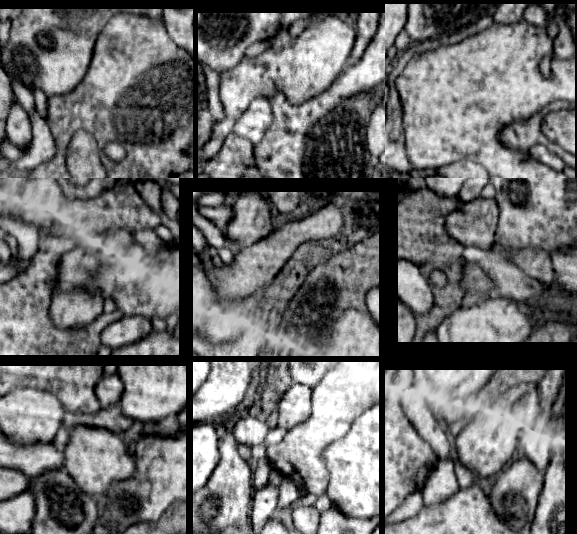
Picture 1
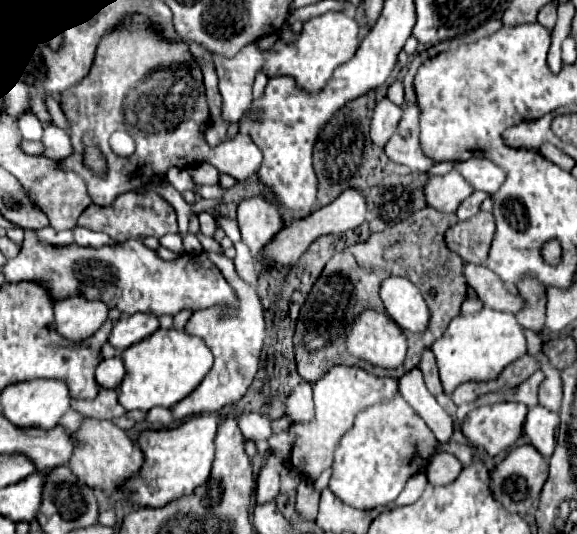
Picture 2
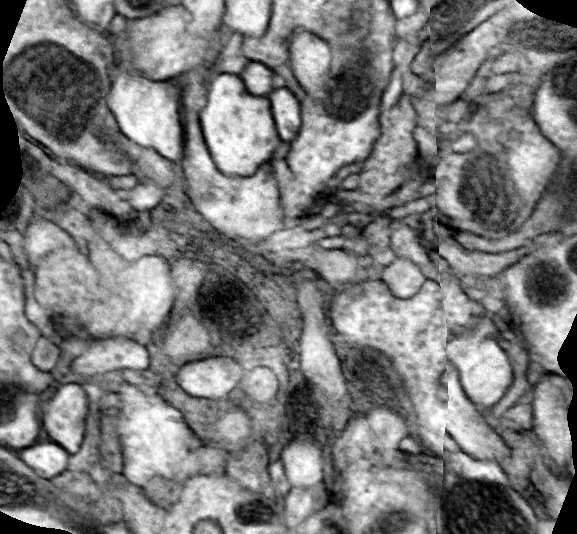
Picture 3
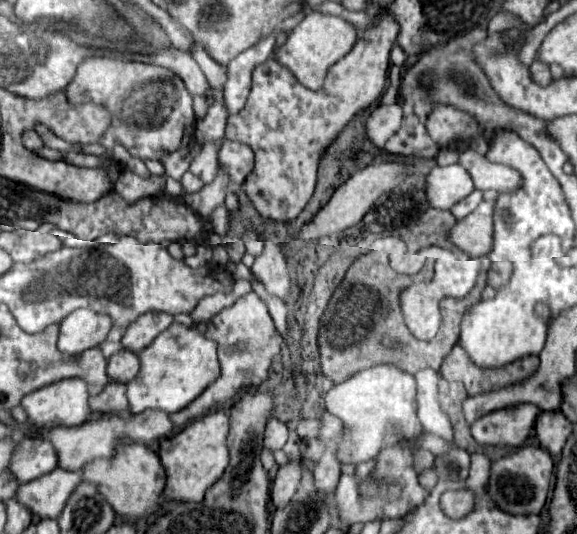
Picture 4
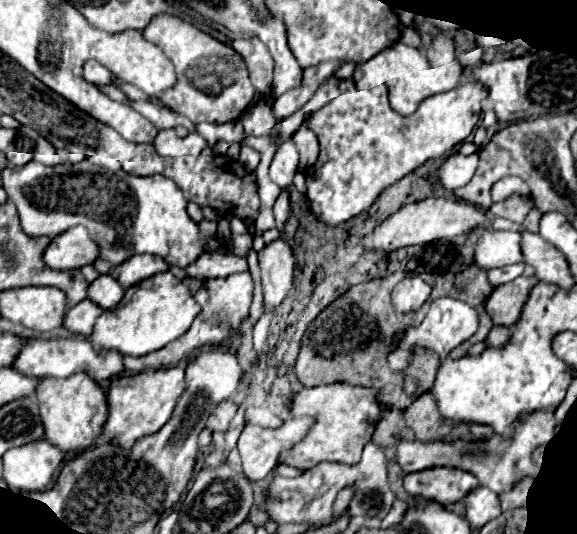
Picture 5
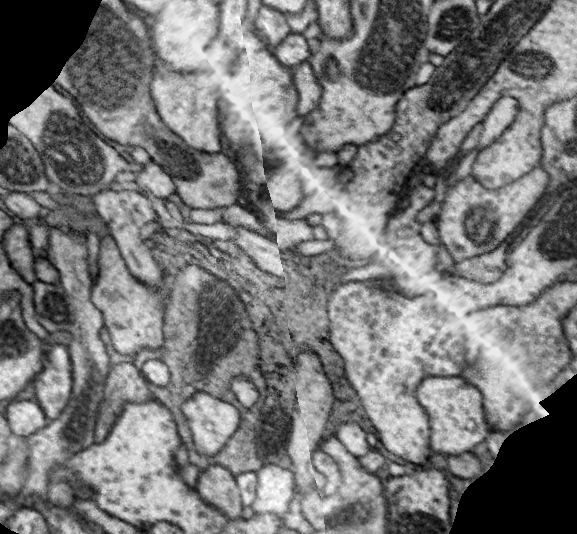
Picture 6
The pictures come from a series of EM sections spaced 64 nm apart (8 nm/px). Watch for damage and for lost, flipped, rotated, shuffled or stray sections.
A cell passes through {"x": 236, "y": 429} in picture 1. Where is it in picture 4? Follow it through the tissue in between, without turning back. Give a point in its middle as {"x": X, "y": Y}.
{"x": 276, "y": 434}

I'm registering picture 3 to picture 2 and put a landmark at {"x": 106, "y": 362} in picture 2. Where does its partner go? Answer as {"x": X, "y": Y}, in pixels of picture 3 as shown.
{"x": 265, "y": 76}

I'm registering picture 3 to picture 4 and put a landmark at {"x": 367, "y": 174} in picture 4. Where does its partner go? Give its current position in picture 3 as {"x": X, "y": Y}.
{"x": 342, "y": 397}

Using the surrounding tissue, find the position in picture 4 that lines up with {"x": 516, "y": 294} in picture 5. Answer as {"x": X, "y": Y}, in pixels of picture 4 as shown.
{"x": 487, "y": 218}

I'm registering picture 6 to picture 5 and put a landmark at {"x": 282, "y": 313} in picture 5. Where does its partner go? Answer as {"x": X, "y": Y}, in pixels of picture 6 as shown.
{"x": 252, "y": 257}

